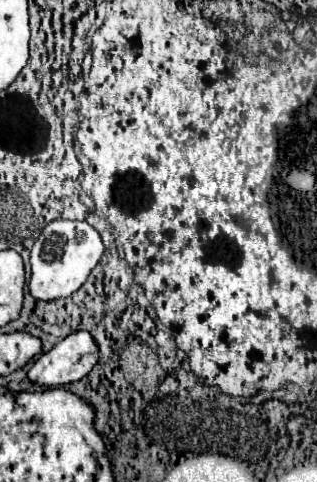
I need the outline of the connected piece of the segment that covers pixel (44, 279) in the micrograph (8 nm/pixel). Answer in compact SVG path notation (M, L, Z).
M51 221L31 249L29 293L37 301L55 301L73 295L99 263L103 249L99 233L87 221Z

